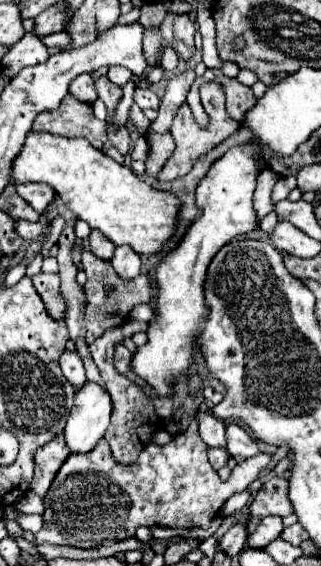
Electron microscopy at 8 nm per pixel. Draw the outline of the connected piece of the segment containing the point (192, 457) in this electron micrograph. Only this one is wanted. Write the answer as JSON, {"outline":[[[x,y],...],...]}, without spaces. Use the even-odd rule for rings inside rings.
{"outline":[[[195,419],[187,431],[177,435],[171,443],[147,445],[135,465],[127,469],[111,459],[107,441],[101,439],[87,453],[71,453],[57,471],[47,495],[43,497],[45,525],[37,533],[37,543],[91,549],[135,537],[135,531],[141,525],[209,529],[211,519],[217,517],[223,503],[253,483],[269,461],[271,455],[259,453],[239,463],[229,479],[221,481],[207,461],[207,445],[199,437]],[[103,481],[109,485],[103,485]]]}

